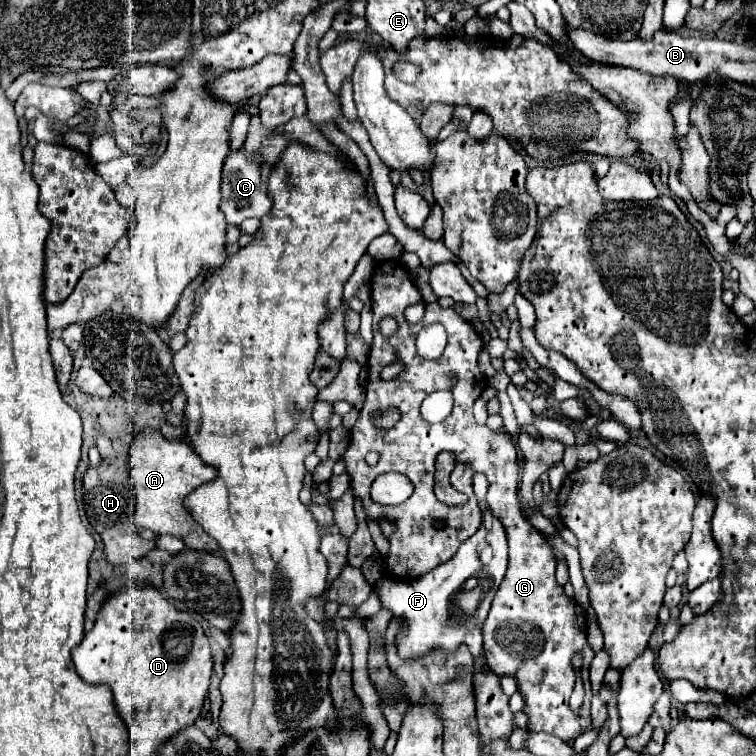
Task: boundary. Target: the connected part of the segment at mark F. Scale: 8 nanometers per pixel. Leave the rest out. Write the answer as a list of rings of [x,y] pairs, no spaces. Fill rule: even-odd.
[[[484,508],[482,526],[460,546],[450,562],[436,566],[432,572],[418,576],[416,580],[378,580],[376,588],[382,606],[406,622],[396,640],[398,654],[402,658],[416,658],[436,648],[454,652],[460,644],[466,644],[476,658],[482,652],[482,624],[506,574],[506,566],[508,544],[504,526]]]

